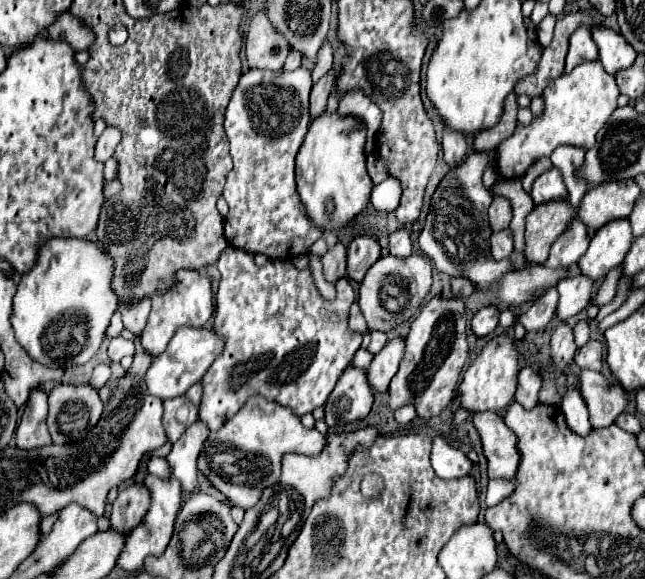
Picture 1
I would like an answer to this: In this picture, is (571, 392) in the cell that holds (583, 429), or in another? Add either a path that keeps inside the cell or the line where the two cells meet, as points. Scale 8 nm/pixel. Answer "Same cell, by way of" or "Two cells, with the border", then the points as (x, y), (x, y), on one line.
Same cell, by way of (578, 411)

